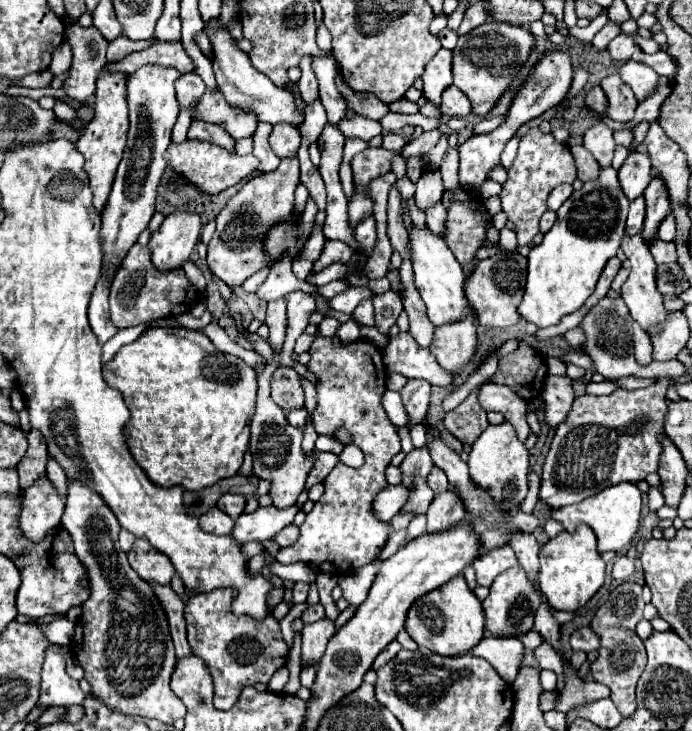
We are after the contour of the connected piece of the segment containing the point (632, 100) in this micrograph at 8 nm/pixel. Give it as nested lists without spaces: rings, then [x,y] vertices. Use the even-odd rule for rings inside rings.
[[[612,74],[606,76],[600,82],[606,100],[608,100],[608,108],[606,108],[606,116],[610,120],[618,120],[618,122],[630,122],[634,116],[634,110],[638,106],[638,100],[632,92],[632,88],[628,88],[628,84],[624,84],[624,80],[620,80],[620,74]]]

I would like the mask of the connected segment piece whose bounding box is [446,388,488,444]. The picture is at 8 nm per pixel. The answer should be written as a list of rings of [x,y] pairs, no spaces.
[[[478,388],[452,412],[446,414],[446,430],[460,442],[472,444],[488,426],[486,410],[478,404]]]

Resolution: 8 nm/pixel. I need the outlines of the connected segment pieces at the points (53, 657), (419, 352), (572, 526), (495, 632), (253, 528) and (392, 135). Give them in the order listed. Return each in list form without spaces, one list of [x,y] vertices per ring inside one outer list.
[[[50,646],[46,652],[44,668],[42,668],[42,688],[36,708],[52,708],[52,706],[70,706],[82,704],[86,698],[80,690],[78,682],[66,674],[64,660],[68,656],[66,646]]]
[[[400,332],[392,338],[392,346],[384,350],[386,368],[406,378],[424,378],[430,384],[452,388],[452,376],[436,364],[430,348],[420,346],[408,332]]]
[[[618,484],[612,488],[606,488],[604,492],[598,492],[596,496],[590,496],[588,500],[572,506],[562,506],[554,512],[550,512],[550,518],[560,522],[566,532],[574,532],[578,524],[586,524],[592,528],[592,532],[598,538],[598,552],[620,552],[624,550],[640,524],[640,508],[642,508],[642,492],[634,484]]]
[[[518,564],[516,568],[510,568],[508,572],[496,576],[494,584],[490,586],[488,598],[482,602],[482,608],[486,614],[486,630],[490,632],[490,636],[496,636],[496,638],[526,634],[532,630],[534,614],[538,606],[540,606],[540,596],[534,592],[532,582],[526,578],[526,572]]]
[[[298,506],[292,508],[258,508],[252,514],[242,514],[236,520],[232,536],[238,542],[250,542],[250,540],[270,540],[274,534],[278,534],[284,526],[290,526],[294,522],[294,516],[298,512]]]
[[[388,132],[388,134],[384,134],[384,148],[386,150],[392,150],[392,152],[400,152],[402,148],[404,148],[404,144],[406,144],[406,140],[404,140],[404,136],[402,134],[398,134],[398,132]]]

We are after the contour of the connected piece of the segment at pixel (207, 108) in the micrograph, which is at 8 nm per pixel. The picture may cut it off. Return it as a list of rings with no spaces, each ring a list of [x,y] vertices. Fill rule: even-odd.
[[[220,88],[206,90],[196,104],[192,104],[192,120],[204,120],[210,124],[224,126],[224,130],[234,138],[250,138],[256,132],[258,118],[250,108],[232,106],[224,100],[224,94]]]

